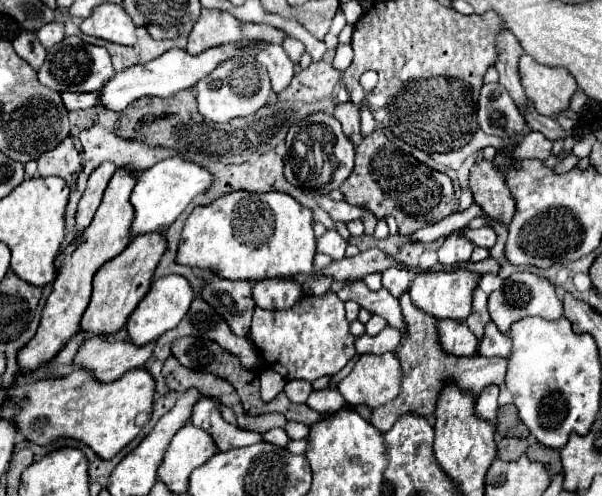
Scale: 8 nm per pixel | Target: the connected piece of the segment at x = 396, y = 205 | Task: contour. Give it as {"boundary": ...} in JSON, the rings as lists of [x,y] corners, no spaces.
{"boundary":[[[381,129],[363,137],[357,145],[355,169],[349,179],[339,187],[345,201],[371,211],[377,219],[393,215],[399,227],[399,235],[413,235],[415,231],[433,225],[455,211],[455,193],[451,179],[419,163],[413,155],[401,151]]]}

